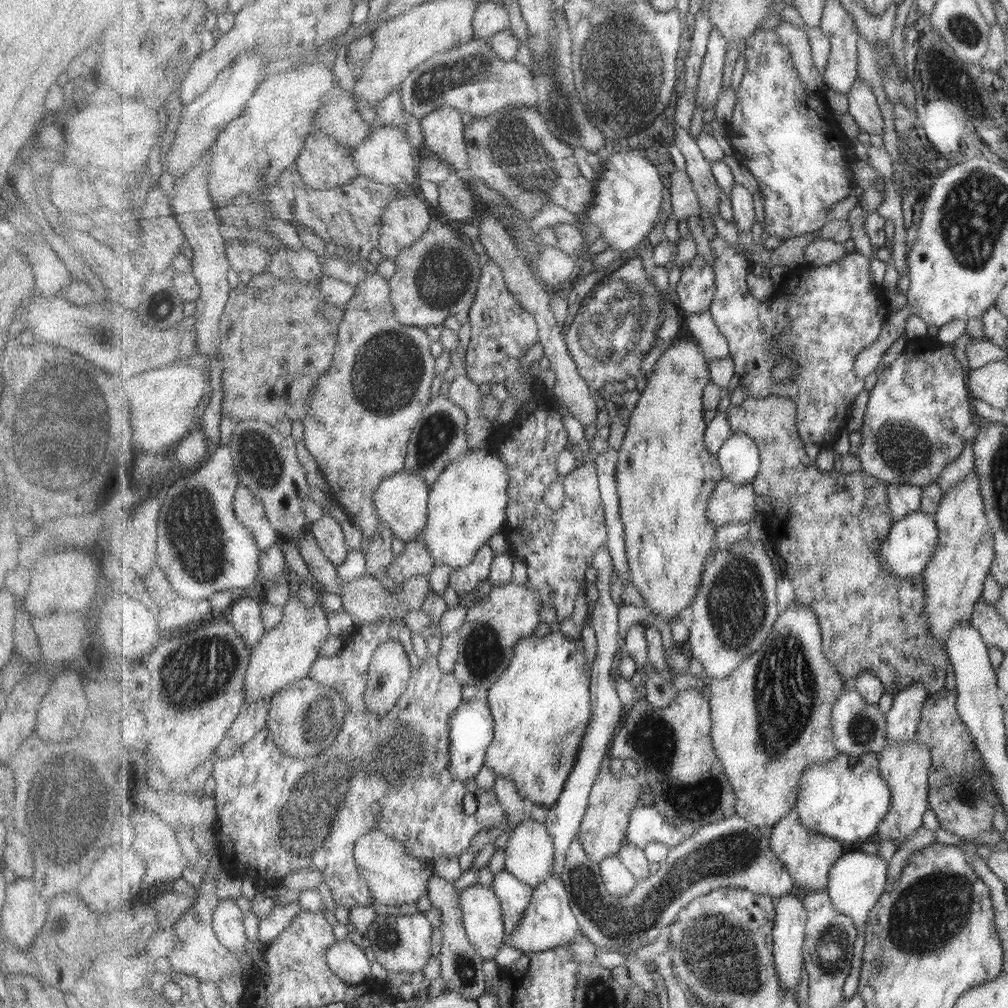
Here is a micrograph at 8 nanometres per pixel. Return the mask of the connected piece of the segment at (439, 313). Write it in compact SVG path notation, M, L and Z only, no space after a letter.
M435 217L429 229L413 245L401 249L395 259L396 271L390 279L391 303L405 326L442 326L449 316L469 314L482 277L479 254L467 237L443 217Z

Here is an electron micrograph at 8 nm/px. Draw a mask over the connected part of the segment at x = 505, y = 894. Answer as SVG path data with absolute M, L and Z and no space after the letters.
M507 870L496 874L492 887L503 903L506 935L514 934L525 918L527 907L534 897L535 888L519 880Z

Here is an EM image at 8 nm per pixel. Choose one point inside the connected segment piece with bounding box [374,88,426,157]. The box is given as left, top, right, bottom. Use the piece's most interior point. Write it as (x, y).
(391, 112)

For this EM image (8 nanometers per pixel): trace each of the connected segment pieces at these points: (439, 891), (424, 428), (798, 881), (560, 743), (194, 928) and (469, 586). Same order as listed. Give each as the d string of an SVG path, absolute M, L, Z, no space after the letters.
M433 875L429 878L428 898L431 905L441 912L441 925L439 929L444 933L442 952L439 956L441 963L441 978L447 982L450 992L461 994L462 998L477 1001L485 995L486 976L483 974L483 962L486 960L478 954L475 946L471 943L465 921L463 921L463 909L461 909L461 890L455 890L455 882L445 880L441 876Z
M439 394L435 399L431 399L412 434L405 470L421 475L433 487L447 466L463 459L470 452L467 425L467 413L457 406L455 401L451 401L449 396Z
M795 806L791 813L779 824L772 827L770 834L771 849L783 859L783 863L789 867L791 875L795 877L795 889L802 895L813 893L817 890L827 889L830 878L830 870L833 865L845 854L844 843L829 835L815 833L803 825L799 809Z
M550 632L544 637L531 635L519 641L514 648L513 660L503 676L488 690L487 701L495 721L494 742L487 751L485 766L496 776L516 781L525 800L552 807L566 789L567 779L578 761L579 750L591 722L591 671L585 666L585 646L581 639L571 639L563 632Z
M201 890L199 900L183 914L183 918L177 920L175 933L173 933L176 941L173 950L169 953L168 965L175 968L177 972L185 972L185 974L194 976L201 981L221 982L232 974L241 973L251 979L255 968L252 966L250 970L241 970L238 965L239 956L221 944L213 926L211 926L213 912L219 906L219 902L221 902L219 895L213 896L211 890Z
M489 543L483 545L470 565L450 570L451 589L457 591L459 595L474 593L479 588L479 582L489 579L495 557L493 547Z

